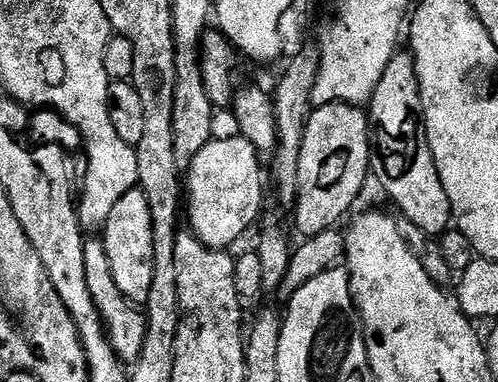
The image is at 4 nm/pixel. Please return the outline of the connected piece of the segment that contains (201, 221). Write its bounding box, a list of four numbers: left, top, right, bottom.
[187,134,262,250]

